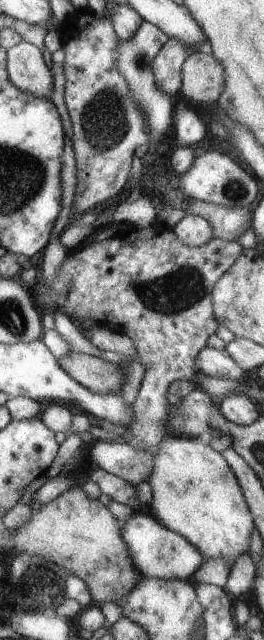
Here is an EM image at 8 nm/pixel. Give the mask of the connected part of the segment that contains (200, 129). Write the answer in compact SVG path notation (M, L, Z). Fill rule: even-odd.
M186 104L173 109L173 135L178 146L187 147L207 137L209 131L203 118Z

